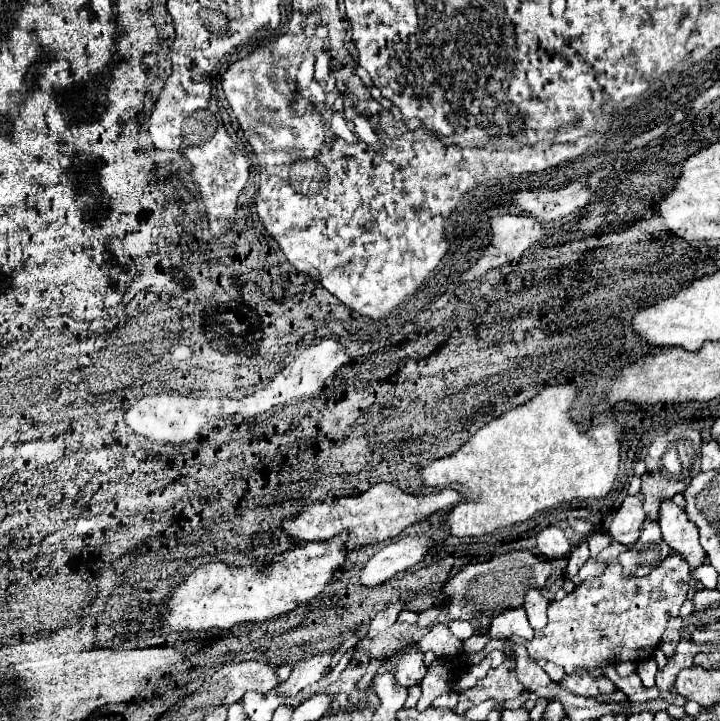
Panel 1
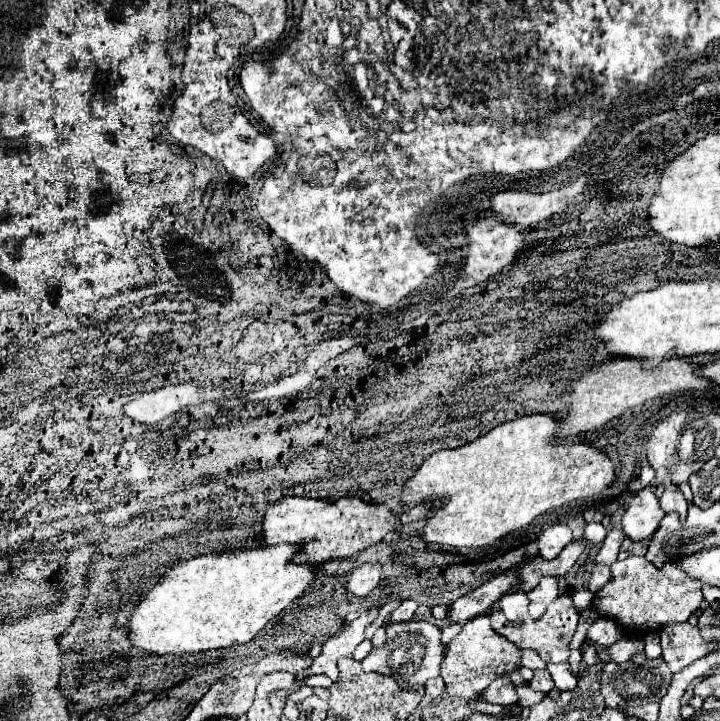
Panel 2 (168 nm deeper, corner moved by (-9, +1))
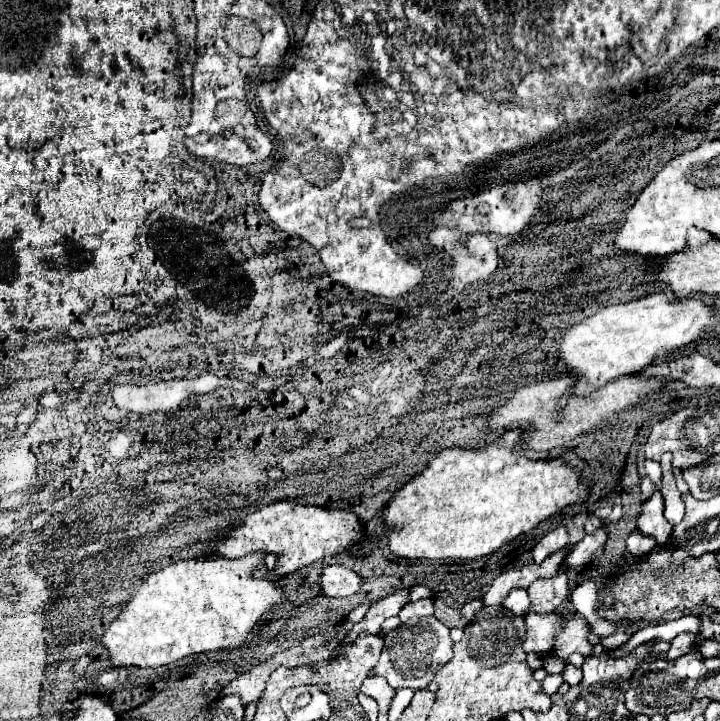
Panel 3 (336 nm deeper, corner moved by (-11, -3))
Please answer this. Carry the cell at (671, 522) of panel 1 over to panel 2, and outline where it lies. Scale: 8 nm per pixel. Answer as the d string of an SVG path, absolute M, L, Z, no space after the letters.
M666 482L664 484L664 492L660 496L660 504L662 504L662 508L666 513L674 511L682 520L688 514L688 504L686 504L682 492L678 490L678 486L674 482Z

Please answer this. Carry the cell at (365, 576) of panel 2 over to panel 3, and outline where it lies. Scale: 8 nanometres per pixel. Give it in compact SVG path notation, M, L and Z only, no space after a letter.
M326 566L322 572L322 592L330 598L346 598L362 592L364 578L346 566Z

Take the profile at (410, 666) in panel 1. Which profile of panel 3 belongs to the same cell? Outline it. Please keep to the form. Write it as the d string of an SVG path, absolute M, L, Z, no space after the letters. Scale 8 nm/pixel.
M434 616L410 618L384 634L384 648L378 664L374 666L374 672L386 678L392 688L422 690L434 680L434 674L448 662L448 658L452 658L450 630Z

